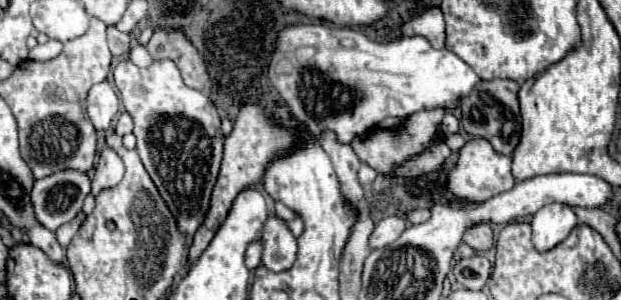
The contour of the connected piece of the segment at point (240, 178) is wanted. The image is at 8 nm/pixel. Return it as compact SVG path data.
M248 103L246 107L240 109L240 113L238 113L238 117L234 121L234 129L224 141L224 159L222 159L218 181L216 181L216 185L212 189L212 201L210 201L210 207L208 207L208 217L204 217L204 225L200 225L200 229L196 231L196 237L192 239L192 245L188 249L186 267L194 265L198 261L198 257L202 255L202 251L208 247L208 243L212 241L216 229L226 219L236 195L246 187L260 185L260 181L264 177L264 171L266 171L266 165L274 157L288 153L294 147L294 143L296 143L294 133L290 129L286 129L286 127L274 125L270 121L270 113L262 111L262 107L258 107L256 103Z

